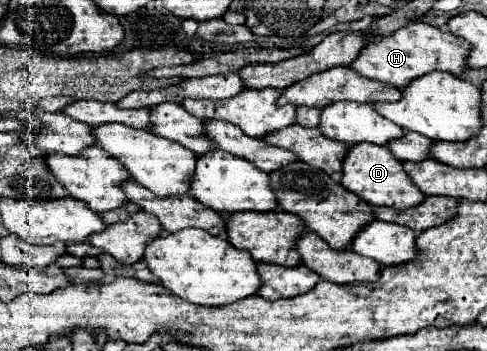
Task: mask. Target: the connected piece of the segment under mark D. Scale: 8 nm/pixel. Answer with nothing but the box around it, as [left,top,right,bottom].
[342,143,426,209]

